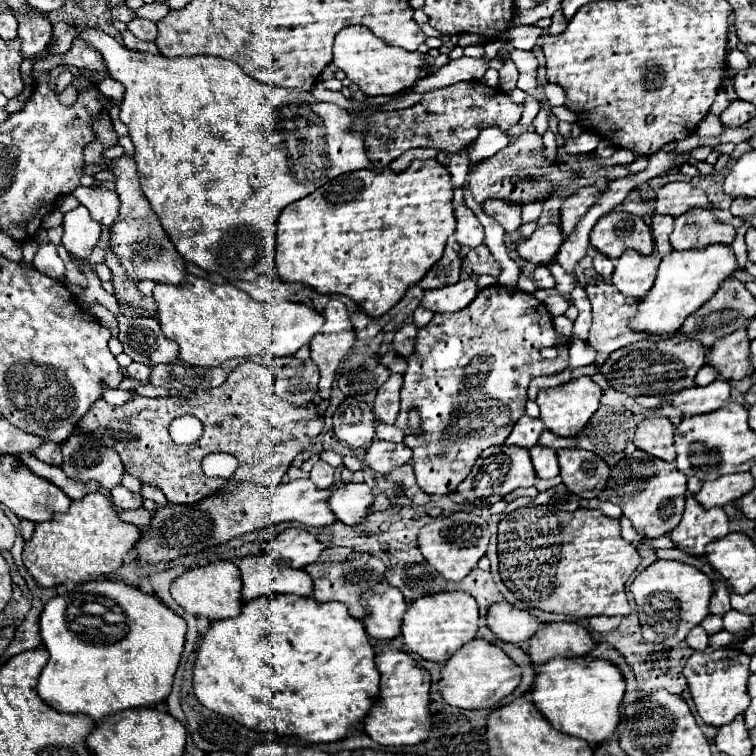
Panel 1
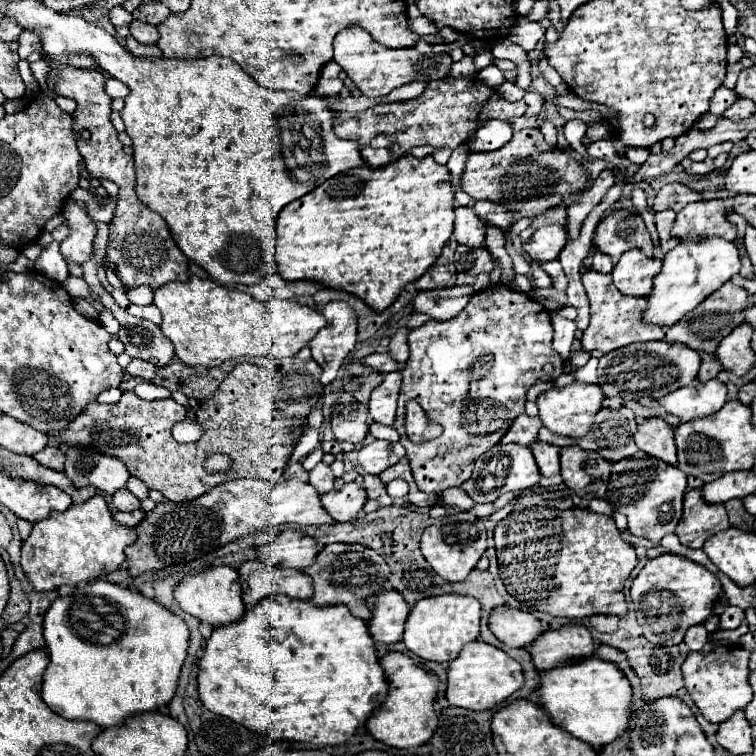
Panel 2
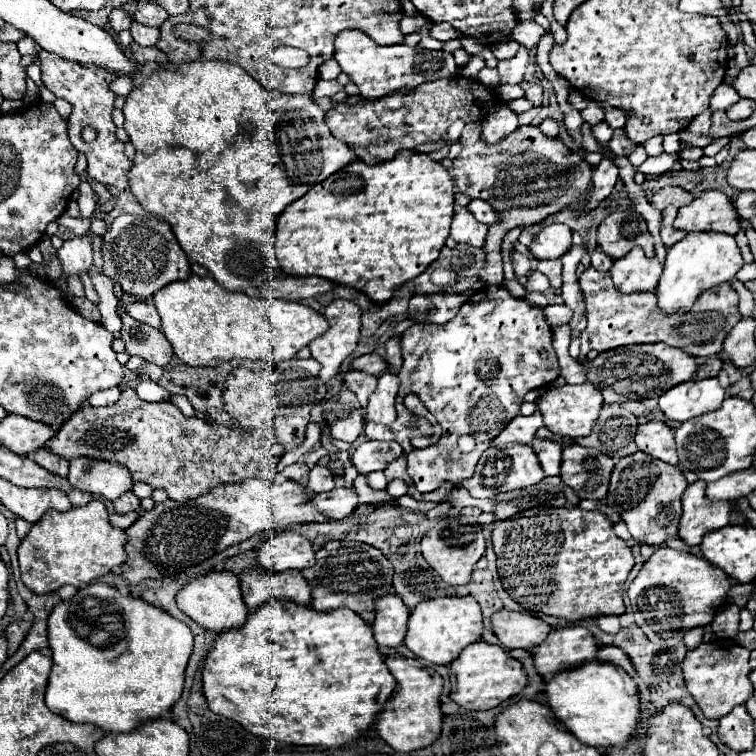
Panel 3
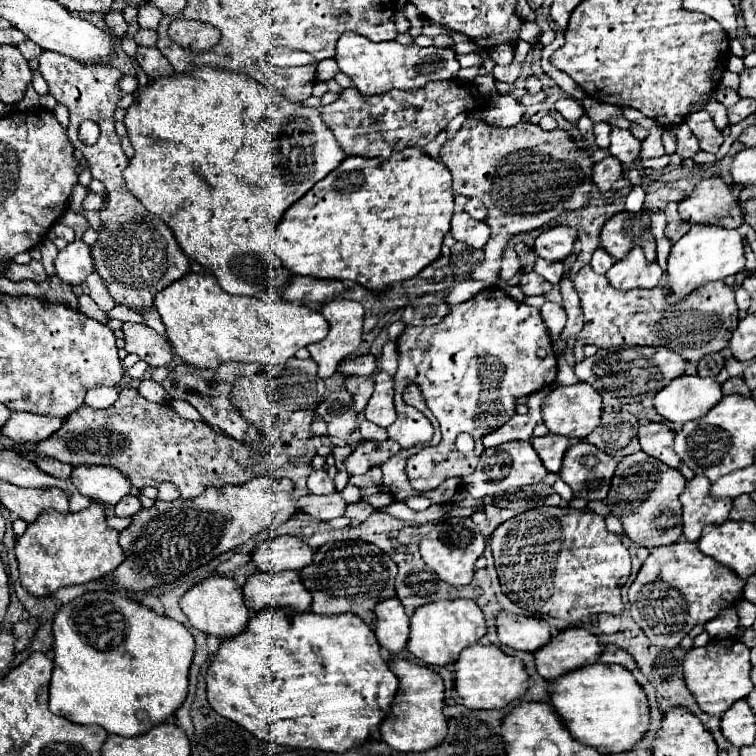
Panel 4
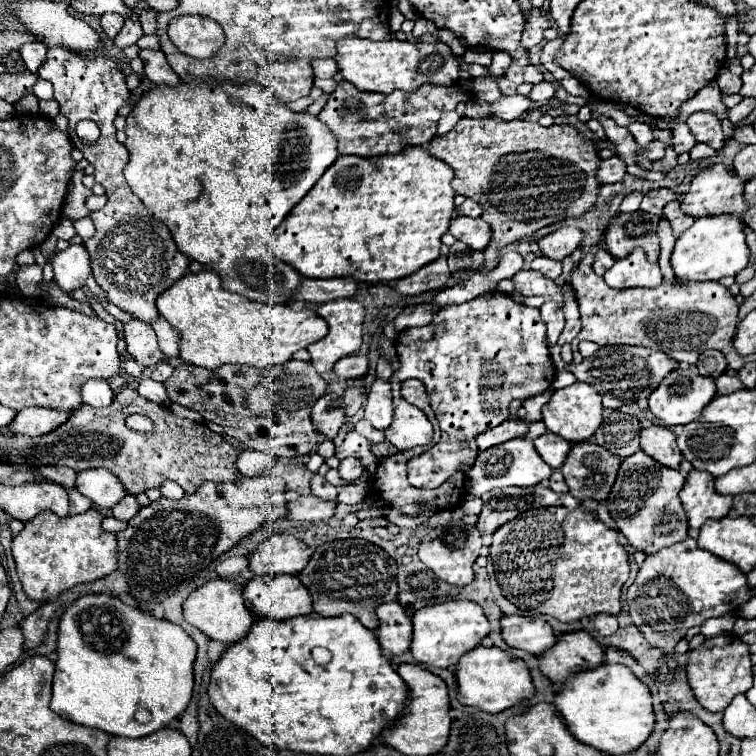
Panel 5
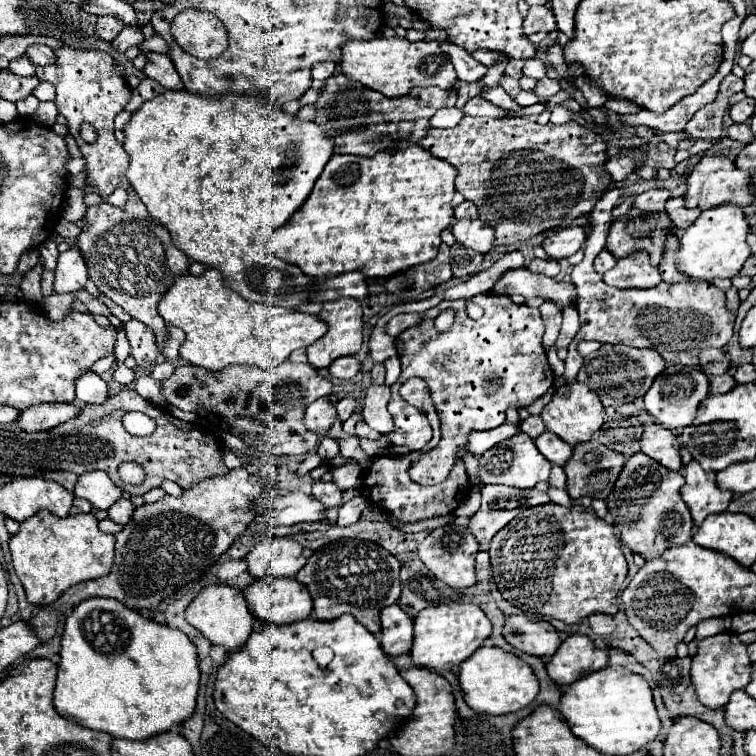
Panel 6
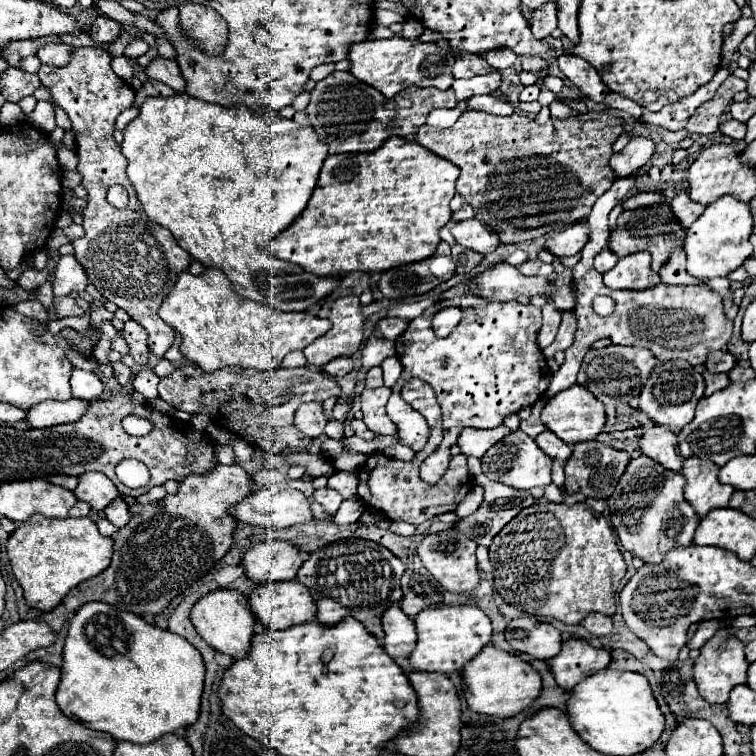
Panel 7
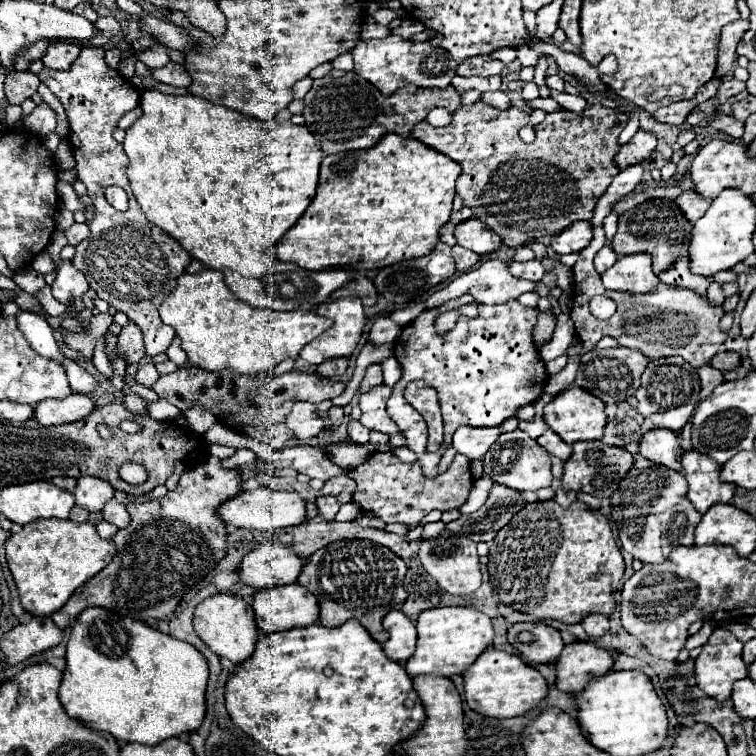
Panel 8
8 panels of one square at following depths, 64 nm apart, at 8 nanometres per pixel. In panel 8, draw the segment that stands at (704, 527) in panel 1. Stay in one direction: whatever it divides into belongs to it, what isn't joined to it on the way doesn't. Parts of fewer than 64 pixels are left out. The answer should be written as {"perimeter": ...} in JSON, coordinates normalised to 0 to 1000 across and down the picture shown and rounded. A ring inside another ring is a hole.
{"perimeter":[[[921,595],[905,598],[902,619],[910,635],[910,661],[926,680],[944,667],[963,667],[971,656],[971,640],[960,640],[952,635],[952,624],[926,624],[929,601]]]}

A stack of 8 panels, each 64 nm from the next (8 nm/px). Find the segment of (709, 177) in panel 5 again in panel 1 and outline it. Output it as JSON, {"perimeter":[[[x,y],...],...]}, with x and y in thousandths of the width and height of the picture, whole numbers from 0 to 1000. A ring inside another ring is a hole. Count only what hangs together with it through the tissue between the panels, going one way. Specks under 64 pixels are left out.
{"perimeter":[[[915,275],[894,288],[886,323],[892,331],[929,331],[942,323],[966,325],[971,310],[971,299],[944,291],[944,278]]]}

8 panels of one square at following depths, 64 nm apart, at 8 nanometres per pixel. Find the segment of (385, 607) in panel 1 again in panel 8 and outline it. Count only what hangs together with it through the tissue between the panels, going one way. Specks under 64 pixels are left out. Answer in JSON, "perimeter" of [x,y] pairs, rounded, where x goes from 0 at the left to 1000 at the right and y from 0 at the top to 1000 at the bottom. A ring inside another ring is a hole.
{"perimeter":[[[516,807],[508,817],[508,831],[516,839],[508,849],[508,862],[521,873],[534,878],[550,857],[550,828],[529,807]]]}

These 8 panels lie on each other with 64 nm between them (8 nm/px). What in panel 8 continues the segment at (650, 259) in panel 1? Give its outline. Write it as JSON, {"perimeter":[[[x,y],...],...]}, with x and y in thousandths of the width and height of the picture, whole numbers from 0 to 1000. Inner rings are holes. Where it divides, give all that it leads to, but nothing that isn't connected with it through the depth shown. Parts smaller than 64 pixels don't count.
{"perimeter":[[[833,336],[820,339],[810,354],[796,362],[796,373],[802,384],[817,386],[860,386],[873,370],[862,360],[860,336]]]}

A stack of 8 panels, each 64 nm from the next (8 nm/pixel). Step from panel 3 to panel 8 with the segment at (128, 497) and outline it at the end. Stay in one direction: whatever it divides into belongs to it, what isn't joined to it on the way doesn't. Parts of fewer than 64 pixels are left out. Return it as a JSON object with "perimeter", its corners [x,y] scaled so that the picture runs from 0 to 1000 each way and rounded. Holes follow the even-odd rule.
{"perimeter":[[[151,659],[138,669],[135,680],[138,680],[138,688],[140,688],[140,690],[146,690],[146,693],[151,693],[151,696],[156,696],[156,698],[167,698],[169,690],[172,690],[172,683],[169,683],[169,677],[167,677],[167,667],[153,664]]]}

